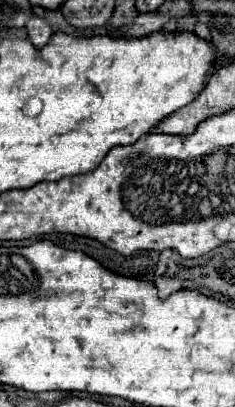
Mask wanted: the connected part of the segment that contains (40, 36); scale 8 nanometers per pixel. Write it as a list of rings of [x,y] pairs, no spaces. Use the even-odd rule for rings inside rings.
[[[32,16],[32,18],[26,22],[26,30],[28,30],[30,42],[32,42],[36,48],[44,46],[44,44],[50,40],[50,36],[52,36],[50,24],[48,24],[44,18],[40,18],[40,16]]]

